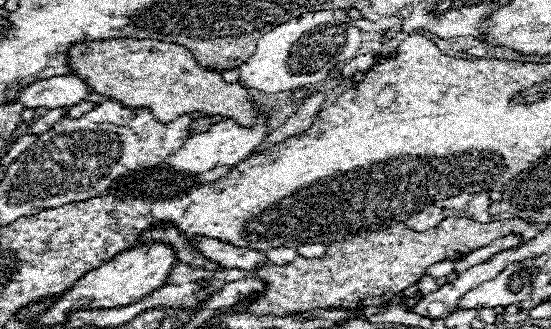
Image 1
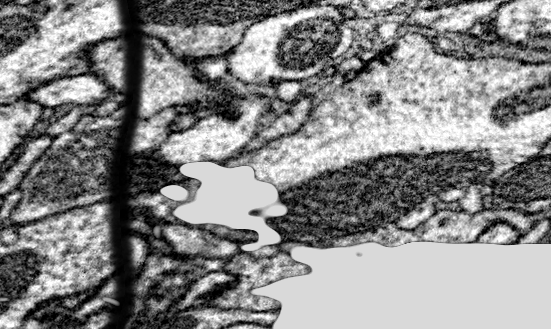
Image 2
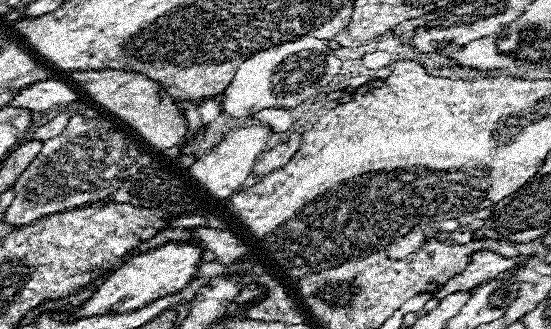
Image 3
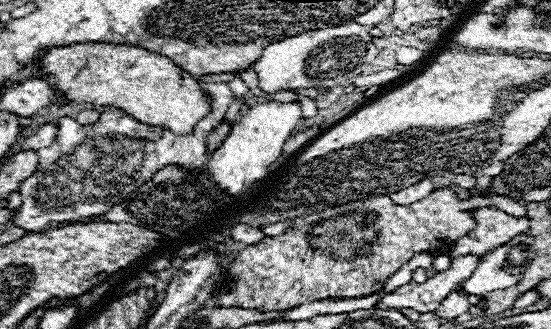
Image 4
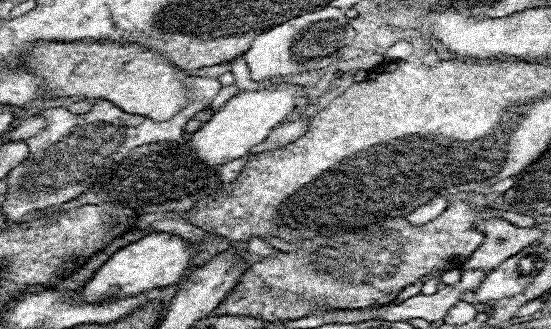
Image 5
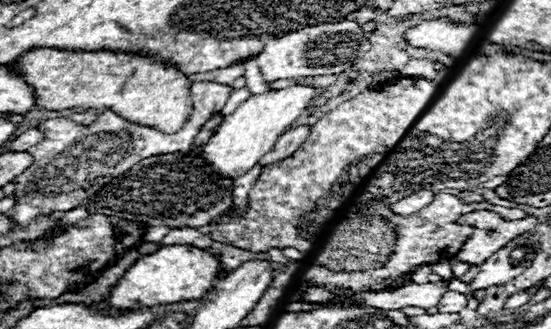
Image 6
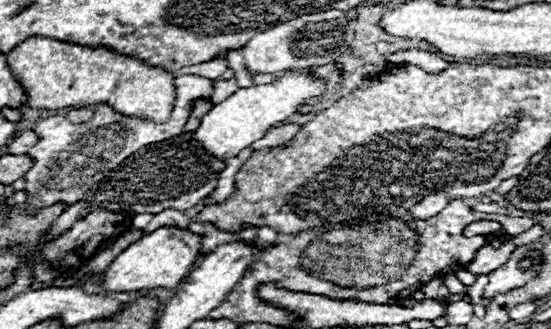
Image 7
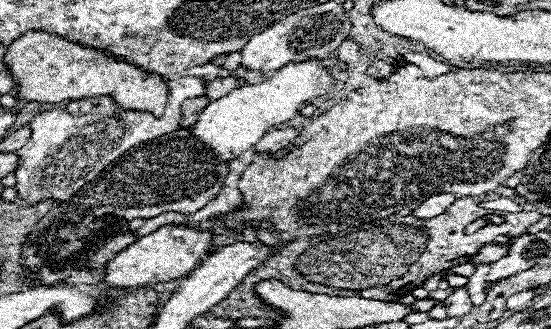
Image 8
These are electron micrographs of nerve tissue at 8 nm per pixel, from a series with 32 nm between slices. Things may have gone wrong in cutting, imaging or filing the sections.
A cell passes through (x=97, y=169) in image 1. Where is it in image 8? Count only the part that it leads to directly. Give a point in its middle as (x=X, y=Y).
(x=64, y=154)

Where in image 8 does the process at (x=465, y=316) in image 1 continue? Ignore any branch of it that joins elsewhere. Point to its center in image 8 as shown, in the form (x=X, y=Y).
(x=458, y=304)

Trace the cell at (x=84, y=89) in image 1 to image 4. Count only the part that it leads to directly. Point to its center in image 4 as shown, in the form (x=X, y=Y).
(x=23, y=99)

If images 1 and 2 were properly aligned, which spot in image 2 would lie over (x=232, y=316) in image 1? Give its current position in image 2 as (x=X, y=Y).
(x=204, y=309)

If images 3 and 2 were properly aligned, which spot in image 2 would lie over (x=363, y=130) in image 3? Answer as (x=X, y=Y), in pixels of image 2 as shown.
(x=367, y=113)

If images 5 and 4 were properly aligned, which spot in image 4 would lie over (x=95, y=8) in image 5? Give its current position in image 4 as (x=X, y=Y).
(x=93, y=11)

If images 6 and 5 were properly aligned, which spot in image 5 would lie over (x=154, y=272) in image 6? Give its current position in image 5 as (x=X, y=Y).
(x=135, y=259)

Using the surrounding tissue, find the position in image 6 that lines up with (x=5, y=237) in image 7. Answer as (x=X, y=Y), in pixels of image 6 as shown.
(x=1, y=245)

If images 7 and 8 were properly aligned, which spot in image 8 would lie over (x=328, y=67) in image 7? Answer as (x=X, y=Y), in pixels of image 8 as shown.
(x=328, y=62)

